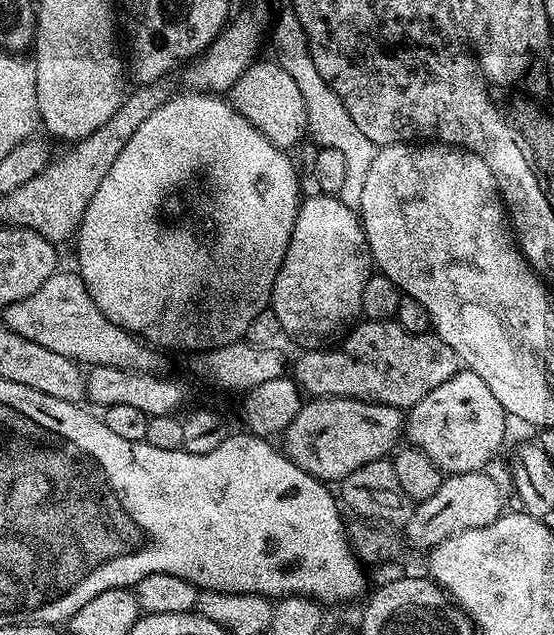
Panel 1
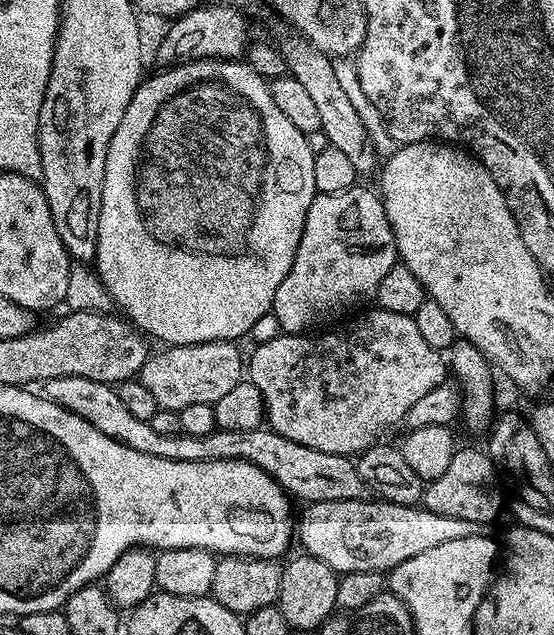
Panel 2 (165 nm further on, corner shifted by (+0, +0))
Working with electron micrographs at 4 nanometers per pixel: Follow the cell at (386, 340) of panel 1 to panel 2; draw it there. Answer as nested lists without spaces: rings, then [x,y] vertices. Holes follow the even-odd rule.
[[[379,306],[364,311],[356,314],[361,316],[353,315],[349,324],[341,323],[337,332],[281,334],[251,349],[252,357],[249,355],[246,360],[246,376],[262,394],[266,424],[273,432],[326,454],[352,458],[377,443],[391,424],[399,425],[418,398],[445,383],[445,357],[443,360],[438,349],[422,338],[413,317],[394,314]]]

